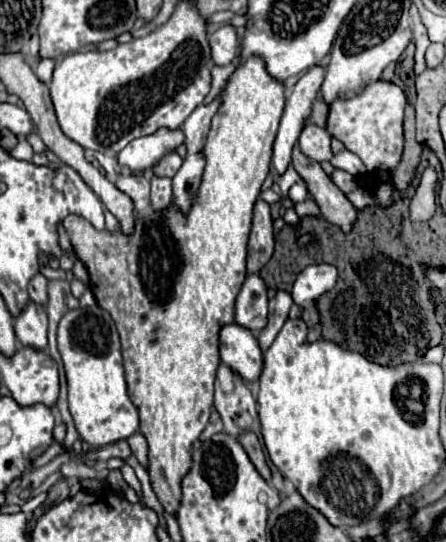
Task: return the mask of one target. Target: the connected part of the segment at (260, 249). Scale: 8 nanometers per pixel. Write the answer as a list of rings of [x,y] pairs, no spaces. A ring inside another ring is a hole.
[[[265,201],[255,203],[253,211],[253,227],[249,235],[249,251],[247,251],[247,273],[259,273],[263,265],[273,257],[275,235],[273,235],[273,219],[269,205]]]

